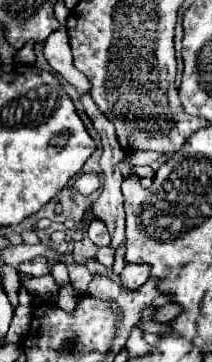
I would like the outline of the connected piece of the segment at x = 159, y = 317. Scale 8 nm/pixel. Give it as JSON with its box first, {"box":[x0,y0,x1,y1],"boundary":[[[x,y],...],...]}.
{"box":[152,303,182,323],"boundary":[[[166,303],[166,305],[162,305],[162,307],[156,309],[156,313],[152,315],[152,321],[166,323],[166,321],[176,318],[181,312],[182,308],[177,303]]]}

